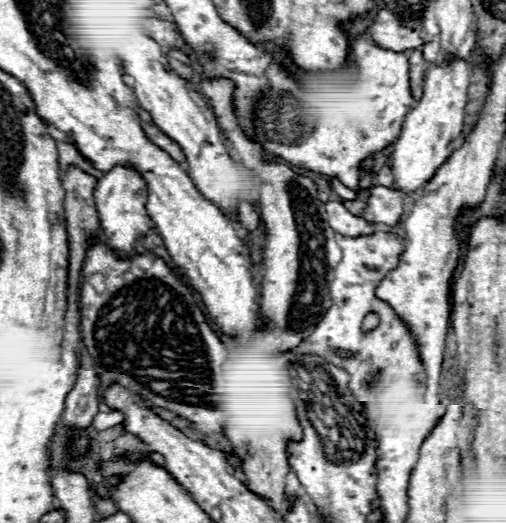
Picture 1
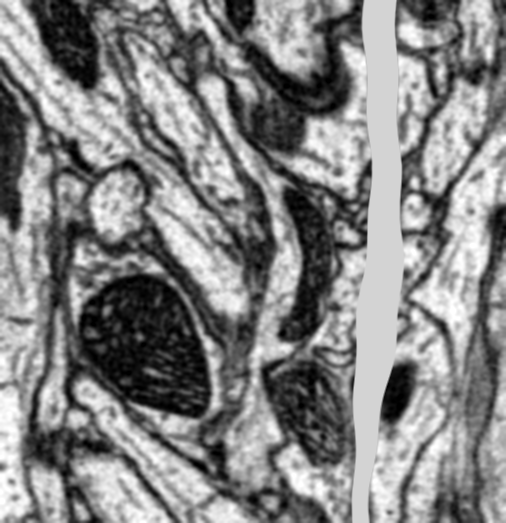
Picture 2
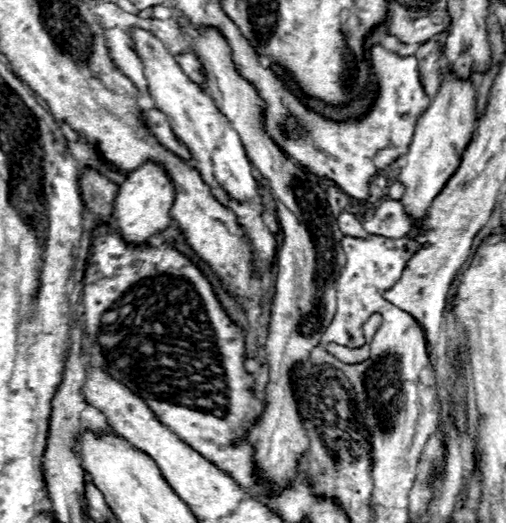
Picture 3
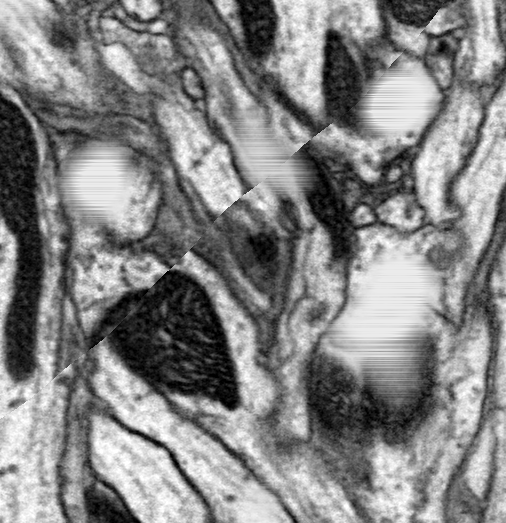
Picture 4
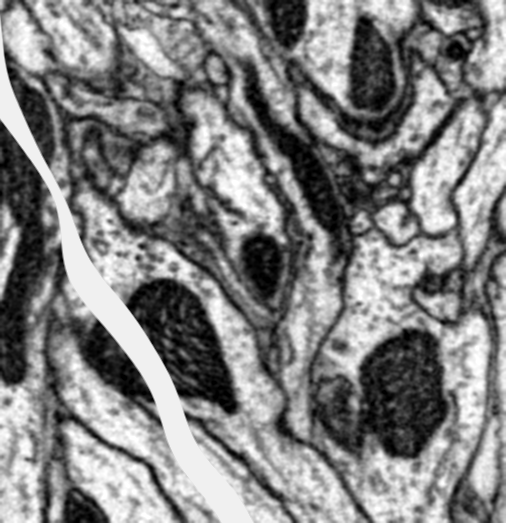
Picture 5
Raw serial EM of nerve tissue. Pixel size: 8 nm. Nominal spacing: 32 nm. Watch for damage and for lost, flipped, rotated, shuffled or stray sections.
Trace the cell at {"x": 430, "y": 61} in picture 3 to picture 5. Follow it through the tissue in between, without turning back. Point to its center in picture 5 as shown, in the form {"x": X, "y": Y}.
{"x": 449, "y": 65}

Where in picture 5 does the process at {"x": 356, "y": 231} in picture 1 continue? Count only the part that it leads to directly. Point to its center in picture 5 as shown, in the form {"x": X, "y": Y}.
{"x": 361, "y": 222}

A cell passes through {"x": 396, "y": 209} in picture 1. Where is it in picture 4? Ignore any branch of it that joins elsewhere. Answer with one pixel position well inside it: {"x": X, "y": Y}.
{"x": 401, "y": 211}

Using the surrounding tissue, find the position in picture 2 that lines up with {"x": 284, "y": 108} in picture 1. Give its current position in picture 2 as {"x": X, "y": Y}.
{"x": 273, "y": 112}

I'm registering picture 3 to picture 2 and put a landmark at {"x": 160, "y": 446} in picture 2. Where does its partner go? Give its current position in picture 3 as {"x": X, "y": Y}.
{"x": 184, "y": 451}

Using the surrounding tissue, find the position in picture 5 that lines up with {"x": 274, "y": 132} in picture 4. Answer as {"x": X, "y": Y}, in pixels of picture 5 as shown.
{"x": 299, "y": 116}

